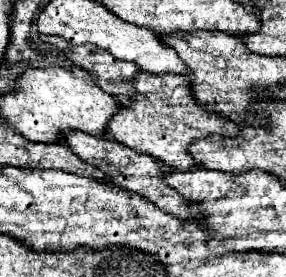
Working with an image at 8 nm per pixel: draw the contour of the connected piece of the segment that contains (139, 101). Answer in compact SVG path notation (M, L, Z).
M138 71L132 79L136 97L130 99L128 105L122 105L116 115L106 125L104 139L118 141L138 153L152 155L166 165L178 171L194 171L196 163L188 155L188 145L192 141L204 139L204 135L230 135L238 133L238 125L228 117L206 113L200 109L190 93L190 83L184 75L154 75L146 71Z

